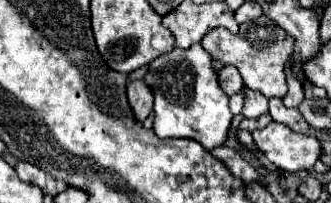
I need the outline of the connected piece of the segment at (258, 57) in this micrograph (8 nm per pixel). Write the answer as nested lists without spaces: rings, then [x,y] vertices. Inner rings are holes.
[[[267,16],[249,22],[249,40],[245,40],[239,34],[231,34],[227,28],[215,28],[201,42],[201,46],[211,54],[213,60],[221,60],[223,64],[233,64],[239,68],[245,88],[259,90],[267,98],[275,96],[283,98],[287,94],[285,64],[293,54],[293,44],[295,40],[279,24],[271,22]]]

